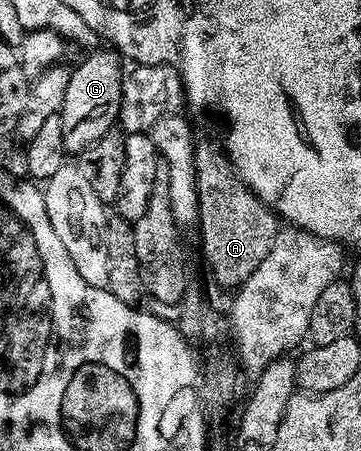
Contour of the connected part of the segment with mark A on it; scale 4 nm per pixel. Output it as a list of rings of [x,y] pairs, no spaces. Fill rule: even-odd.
[[[197,141],[194,148],[194,172],[198,184],[198,231],[204,262],[212,278],[220,286],[239,288],[254,273],[254,268],[266,260],[270,244],[281,230],[277,211],[260,199],[240,178],[240,173],[228,158],[228,151],[219,141]]]

